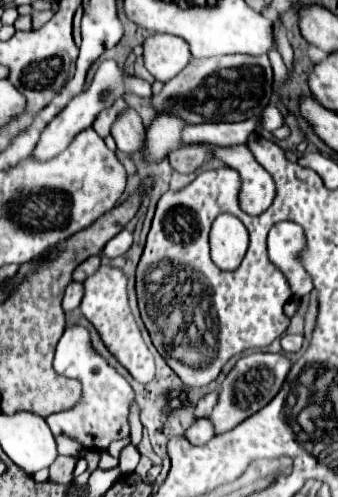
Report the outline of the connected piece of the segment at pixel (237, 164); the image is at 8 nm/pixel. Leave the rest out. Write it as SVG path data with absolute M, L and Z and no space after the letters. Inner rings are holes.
M246 144L216 148L214 154L240 174L240 210L246 210L246 214L250 216L258 216L260 211L265 211L272 204L276 195L275 183L269 178L268 172L256 162Z

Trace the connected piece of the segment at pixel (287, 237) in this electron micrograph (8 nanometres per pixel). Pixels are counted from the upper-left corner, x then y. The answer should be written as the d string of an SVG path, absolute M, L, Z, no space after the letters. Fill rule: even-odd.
M296 222L276 224L268 236L268 256L284 272L296 298L312 292L312 278L300 262L300 252L306 246L302 228Z

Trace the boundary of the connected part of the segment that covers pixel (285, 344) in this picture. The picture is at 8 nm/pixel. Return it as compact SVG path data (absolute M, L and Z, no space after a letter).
M284 335L282 337L282 348L286 352L298 352L300 346L303 345L304 337L302 335Z

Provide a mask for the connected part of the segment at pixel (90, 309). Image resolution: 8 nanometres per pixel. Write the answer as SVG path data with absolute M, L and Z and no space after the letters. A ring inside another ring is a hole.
M100 266L100 270L84 282L84 288L86 288L86 294L84 294L82 304L80 304L82 314L96 326L106 348L132 374L132 378L138 382L150 382L154 378L154 358L152 358L150 350L146 348L146 344L140 336L140 330L138 330L138 326L130 314L124 272L118 268Z

